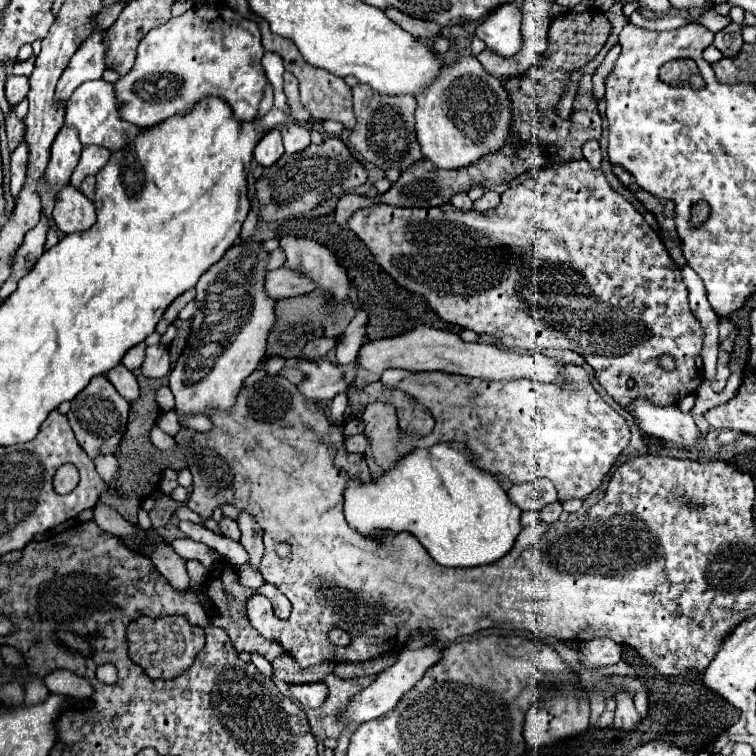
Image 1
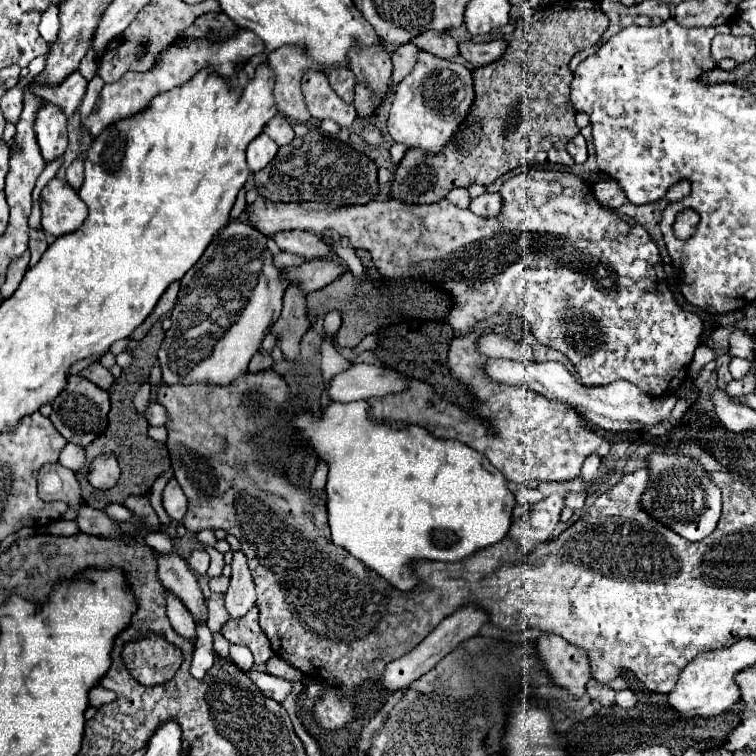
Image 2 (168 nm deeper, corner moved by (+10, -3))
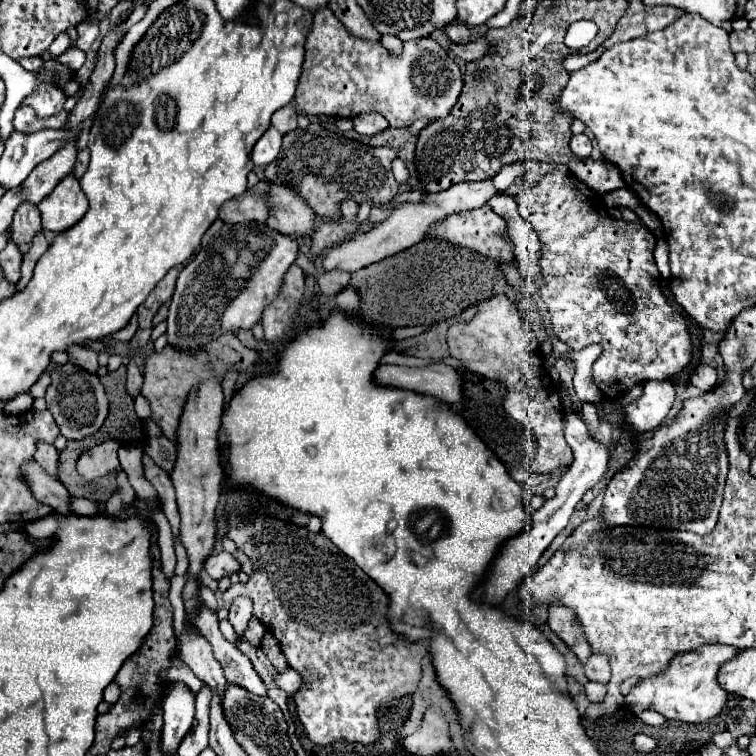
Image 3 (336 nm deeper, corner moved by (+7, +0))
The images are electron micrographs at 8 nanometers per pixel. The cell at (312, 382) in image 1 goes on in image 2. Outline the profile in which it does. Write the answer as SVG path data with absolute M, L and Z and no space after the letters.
M356 363L354 367L342 371L330 381L330 399L348 403L358 399L372 399L372 397L386 397L394 393L402 393L408 389L408 381L404 375L396 373L394 369L376 367Z

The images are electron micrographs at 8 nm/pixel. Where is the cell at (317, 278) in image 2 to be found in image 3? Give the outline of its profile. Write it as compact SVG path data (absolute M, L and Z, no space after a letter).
M481 180L481 182L455 184L441 194L433 194L433 196L425 194L425 200L419 204L411 204L411 202L401 204L399 210L393 210L391 218L385 220L381 226L375 226L369 232L353 234L349 240L333 246L323 260L323 270L325 272L331 272L331 270L357 272L359 268L365 268L377 260L383 260L383 258L389 258L401 250L407 250L425 238L429 226L435 220L441 220L441 218L445 218L445 214L451 214L451 212L481 208L493 194L495 194L495 188L491 186L491 180Z

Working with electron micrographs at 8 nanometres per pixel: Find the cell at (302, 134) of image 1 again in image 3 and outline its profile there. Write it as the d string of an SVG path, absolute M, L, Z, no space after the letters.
M291 104L283 106L281 110L277 110L277 112L273 114L271 126L273 126L275 130L279 130L281 134L293 132L293 130L297 128L297 110L295 110Z

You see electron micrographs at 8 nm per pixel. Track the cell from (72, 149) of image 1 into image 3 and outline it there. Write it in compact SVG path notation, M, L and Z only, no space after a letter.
M39 86L29 98L25 98L25 104L39 114L39 118L49 118L57 112L63 110L67 96L61 88L51 88L51 86Z

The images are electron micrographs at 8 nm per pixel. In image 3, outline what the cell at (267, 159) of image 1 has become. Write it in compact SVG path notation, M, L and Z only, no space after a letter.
M269 128L261 138L259 142L253 146L253 152L251 152L251 160L255 162L255 166L267 166L269 162L273 162L279 154L279 148L281 148L281 134L273 128Z

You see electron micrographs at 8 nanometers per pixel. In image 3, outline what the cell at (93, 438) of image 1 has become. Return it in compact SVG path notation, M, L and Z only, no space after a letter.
M67 362L61 366L61 370L55 370L51 378L53 380L51 380L51 386L47 388L45 400L47 400L49 412L59 424L61 434L69 440L83 440L95 434L103 426L109 410L109 400L103 384L99 382L99 376L97 374L93 376L87 370L81 370L79 366L73 366L71 362Z

